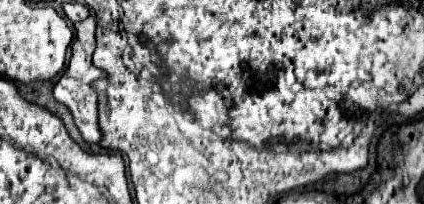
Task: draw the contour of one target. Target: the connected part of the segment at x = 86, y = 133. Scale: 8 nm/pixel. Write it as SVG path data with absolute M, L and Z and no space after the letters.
M88 16L86 20L74 24L74 28L76 28L76 40L72 42L72 58L70 58L68 70L56 82L54 98L58 102L62 102L64 106L68 106L82 138L88 144L98 144L102 140L102 130L100 130L100 124L98 124L98 94L94 92L92 82L106 76L106 72L92 64L92 54L94 54L94 44L96 44L96 18Z

